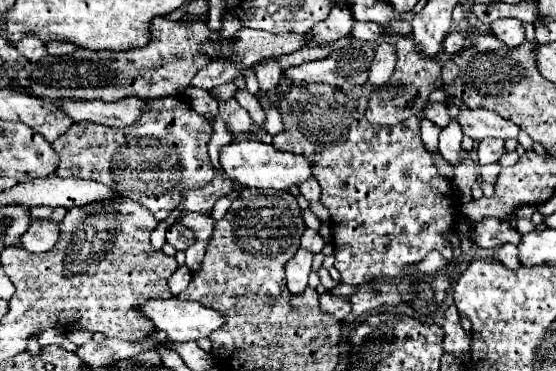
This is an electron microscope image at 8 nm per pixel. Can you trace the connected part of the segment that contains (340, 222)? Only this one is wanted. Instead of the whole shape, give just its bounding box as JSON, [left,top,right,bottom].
[272,84,456,284]

